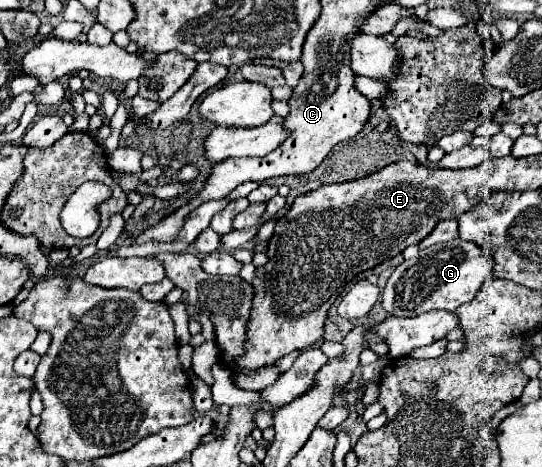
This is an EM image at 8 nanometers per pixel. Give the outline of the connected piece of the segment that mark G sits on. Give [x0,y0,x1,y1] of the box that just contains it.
[383,240,493,316]

